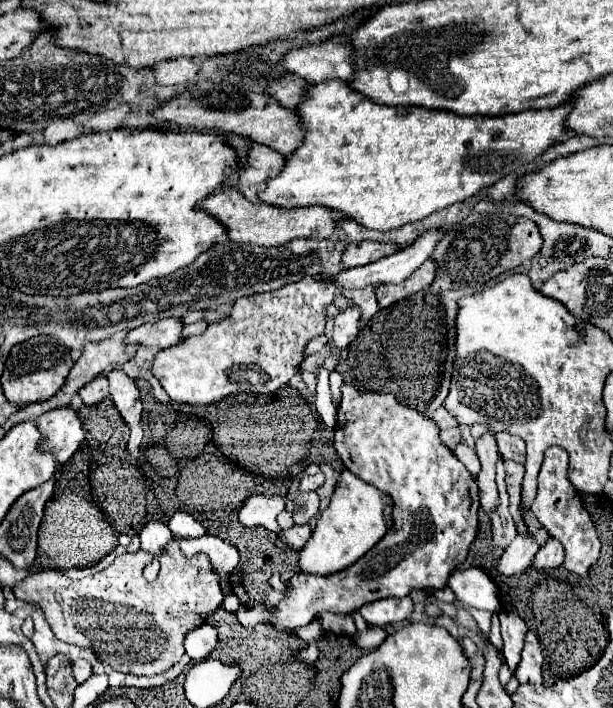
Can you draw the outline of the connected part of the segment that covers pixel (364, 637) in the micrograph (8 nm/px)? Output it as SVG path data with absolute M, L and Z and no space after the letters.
M368 628L368 630L364 630L364 632L358 632L356 636L356 644L360 646L360 648L364 648L364 650L374 650L374 648L378 648L382 642L384 642L384 638L386 638L386 632L382 630L382 628Z

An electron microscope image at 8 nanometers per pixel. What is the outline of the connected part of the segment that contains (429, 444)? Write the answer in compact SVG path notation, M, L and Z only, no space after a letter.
M348 384L342 386L342 402L338 408L338 426L334 436L334 448L344 462L344 466L362 478L368 484L374 484L394 500L392 518L394 524L386 532L386 536L366 552L352 566L332 572L326 576L298 572L290 578L286 588L286 598L276 606L278 616L272 622L278 630L294 630L296 626L304 626L310 620L318 618L322 612L354 612L358 606L364 606L382 598L404 598L412 590L438 590L444 588L450 572L464 562L468 554L468 546L476 538L478 532L478 486L466 466L454 456L454 452L440 440L438 424L400 404L392 394L378 392L358 392Z

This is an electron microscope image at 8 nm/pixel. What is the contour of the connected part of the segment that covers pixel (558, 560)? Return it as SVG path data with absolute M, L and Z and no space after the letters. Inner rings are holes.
M548 538L548 542L538 550L532 566L536 570L548 570L548 568L558 568L564 562L564 548L558 544L558 540Z

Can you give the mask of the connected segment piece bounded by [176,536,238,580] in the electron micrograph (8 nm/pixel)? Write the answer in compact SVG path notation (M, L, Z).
M200 536L200 538L176 538L178 546L186 554L196 554L196 552L206 552L208 558L212 560L212 568L228 580L234 568L238 566L238 550L216 538L216 536Z

